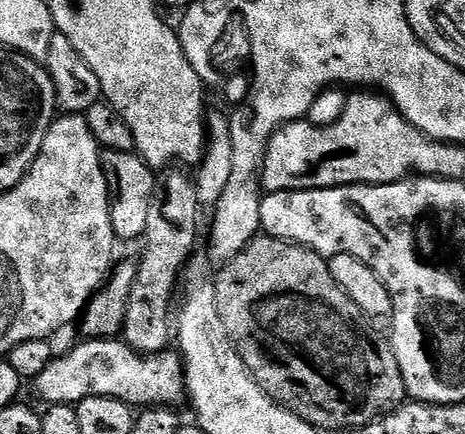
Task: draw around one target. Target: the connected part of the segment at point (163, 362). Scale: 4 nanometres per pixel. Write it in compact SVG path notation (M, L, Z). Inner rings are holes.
M86 338L81 342L83 344L76 345L71 352L55 355L53 362L33 377L34 392L43 400L43 405L76 406L84 402L84 398L97 396L116 398L131 406L179 406L187 403L186 369L177 351L138 352L122 338Z

